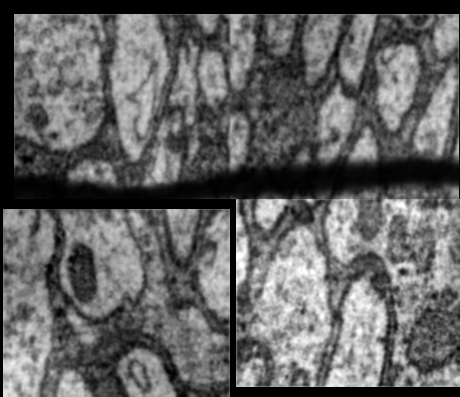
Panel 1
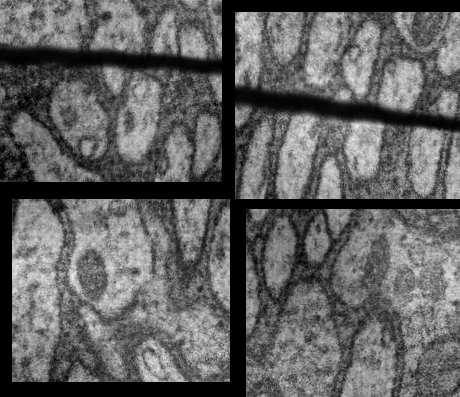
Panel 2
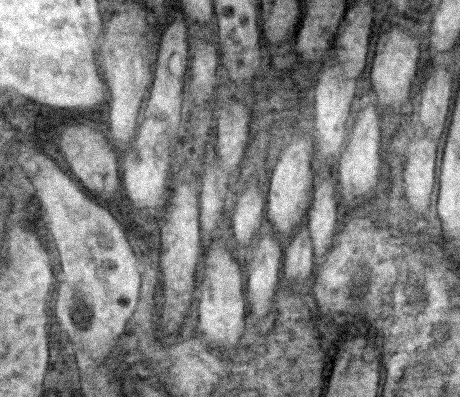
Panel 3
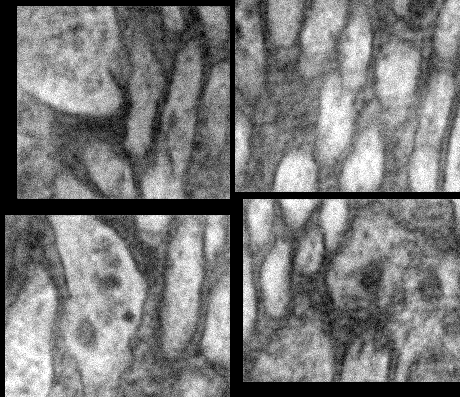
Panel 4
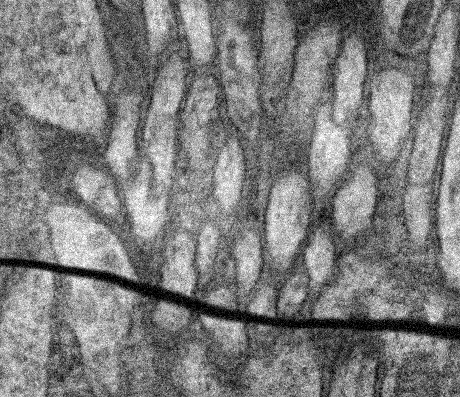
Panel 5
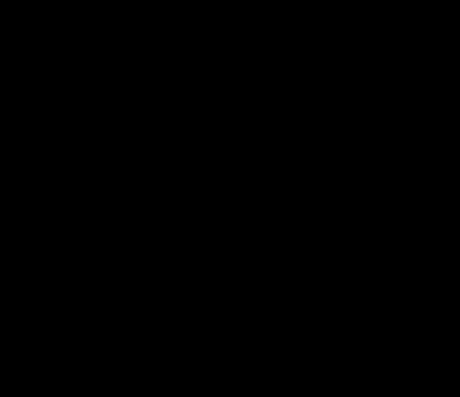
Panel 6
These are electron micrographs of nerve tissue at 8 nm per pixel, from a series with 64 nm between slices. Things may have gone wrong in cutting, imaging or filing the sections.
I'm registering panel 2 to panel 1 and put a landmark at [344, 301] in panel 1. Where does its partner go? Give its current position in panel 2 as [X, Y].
[354, 330]

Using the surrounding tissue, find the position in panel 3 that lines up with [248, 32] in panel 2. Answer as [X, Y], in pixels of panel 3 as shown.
[244, 6]

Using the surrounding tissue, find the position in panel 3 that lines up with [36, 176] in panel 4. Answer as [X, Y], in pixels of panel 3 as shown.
[20, 170]

